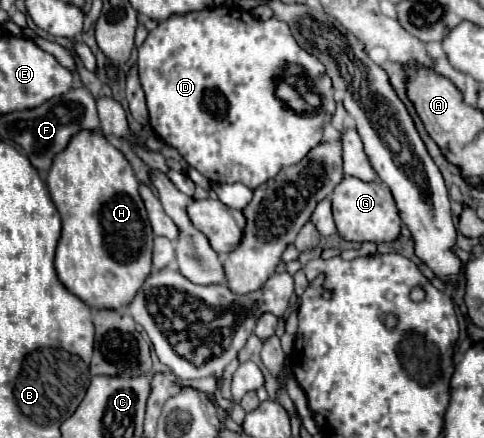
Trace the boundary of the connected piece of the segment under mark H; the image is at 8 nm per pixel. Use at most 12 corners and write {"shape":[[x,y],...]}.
{"shape":[[80,131],[54,157],[54,267],[90,309],[132,303],[154,233],[124,155]]}

